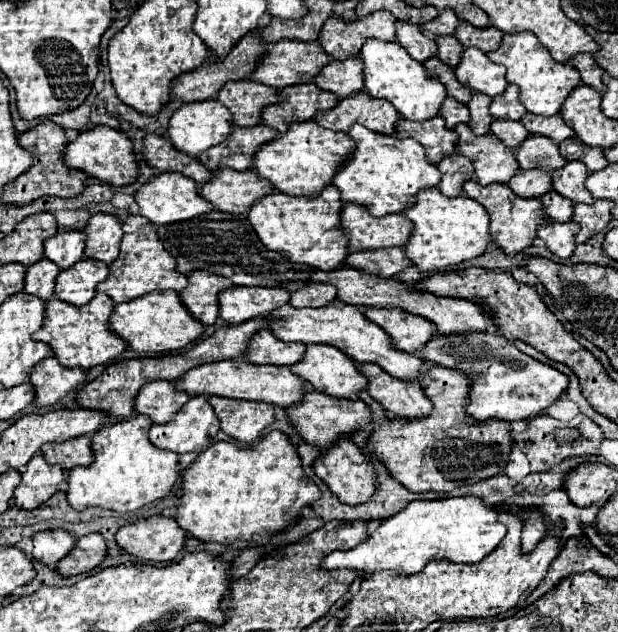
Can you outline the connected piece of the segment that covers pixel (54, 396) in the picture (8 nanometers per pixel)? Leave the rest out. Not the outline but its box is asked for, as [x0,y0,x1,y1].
[30,356,86,408]

